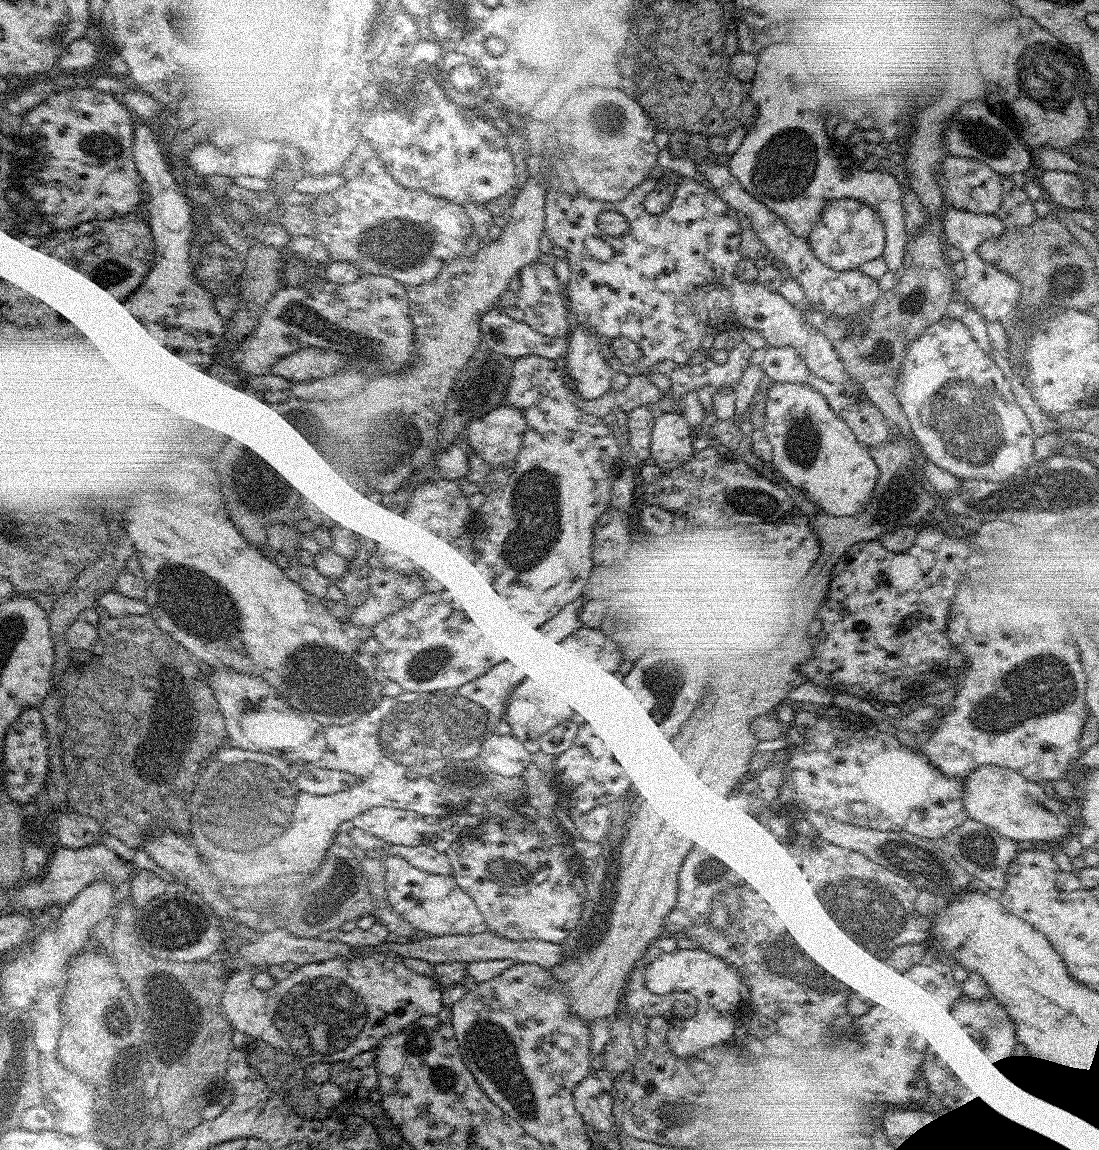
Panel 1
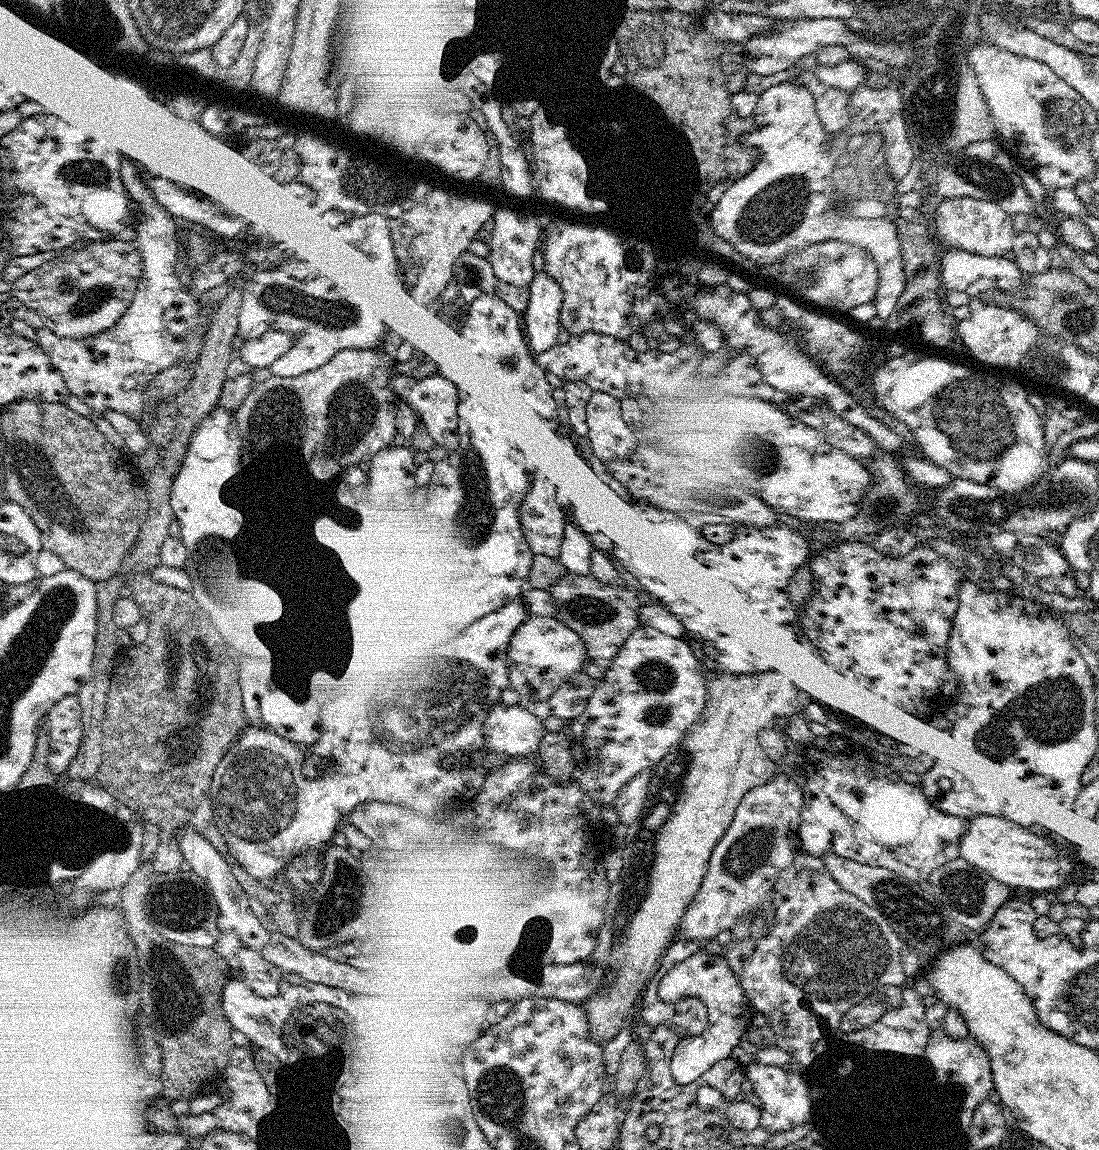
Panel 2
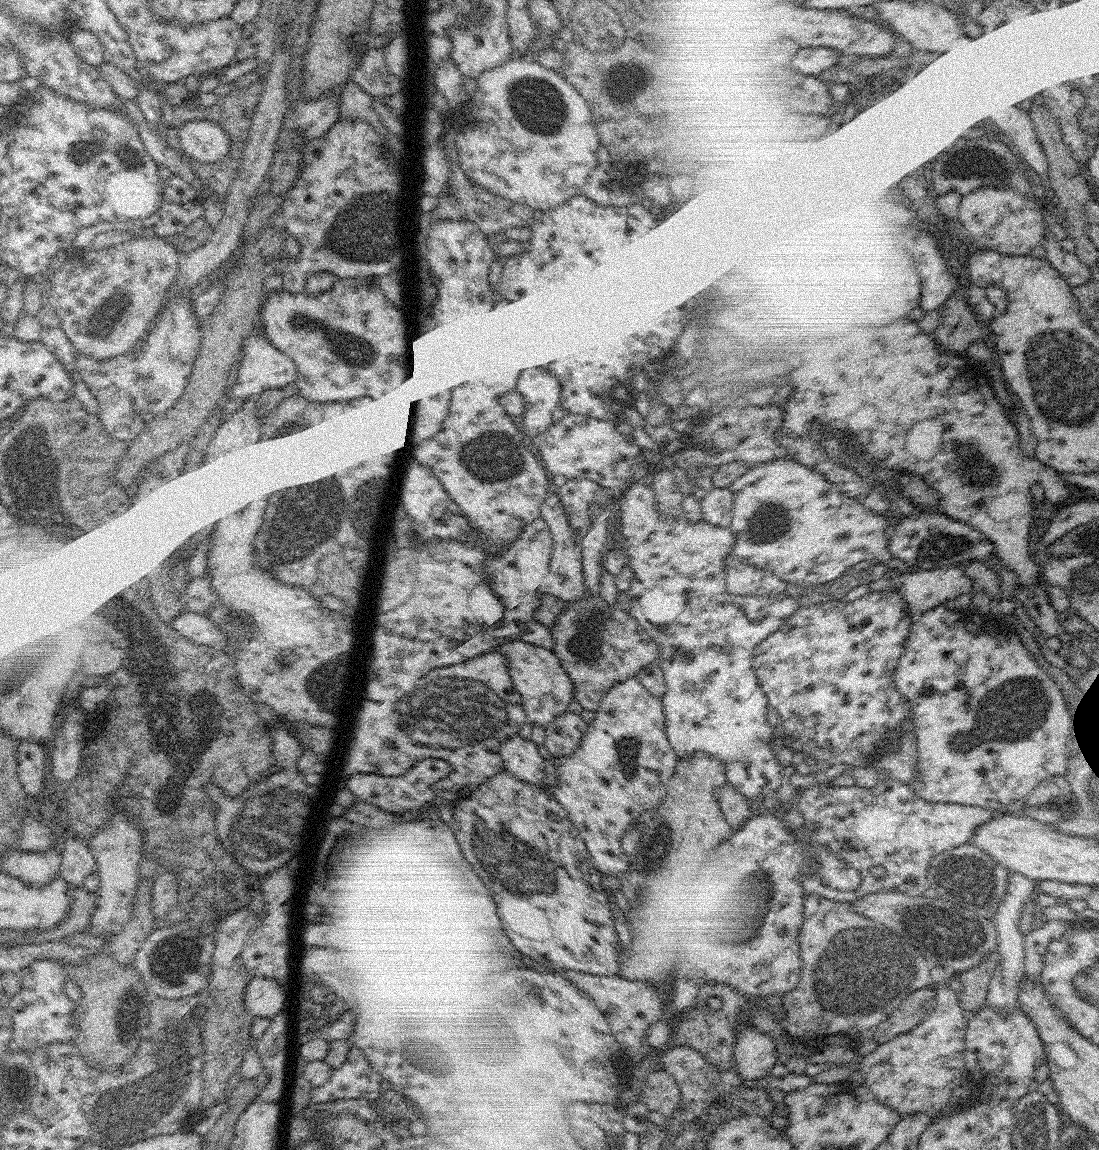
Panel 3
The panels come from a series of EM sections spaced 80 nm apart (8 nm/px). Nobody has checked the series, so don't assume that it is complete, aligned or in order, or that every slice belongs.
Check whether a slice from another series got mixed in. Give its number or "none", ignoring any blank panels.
none

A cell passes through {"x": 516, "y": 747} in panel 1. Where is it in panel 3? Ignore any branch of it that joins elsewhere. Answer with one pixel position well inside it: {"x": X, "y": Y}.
{"x": 521, "y": 757}

